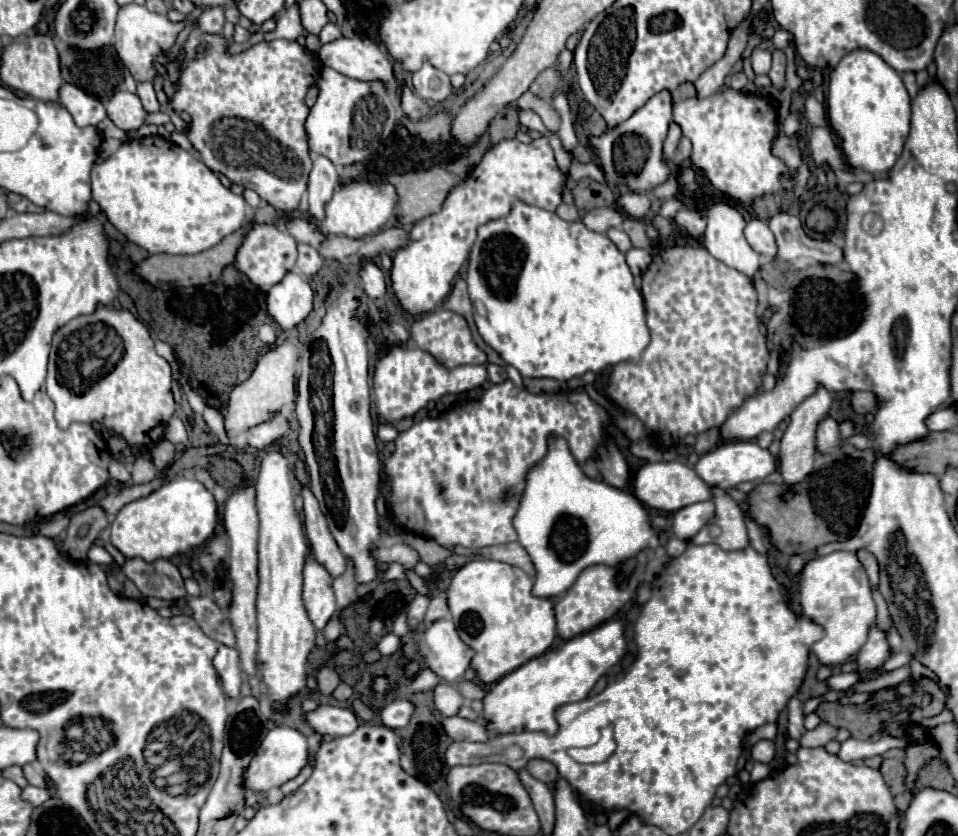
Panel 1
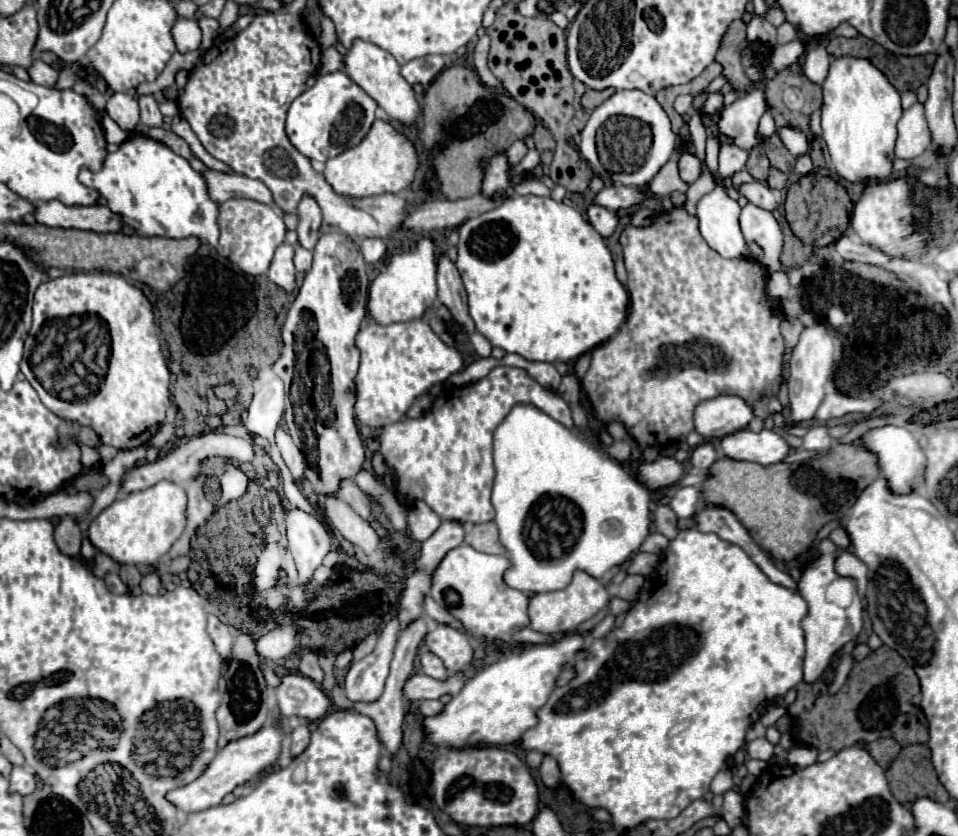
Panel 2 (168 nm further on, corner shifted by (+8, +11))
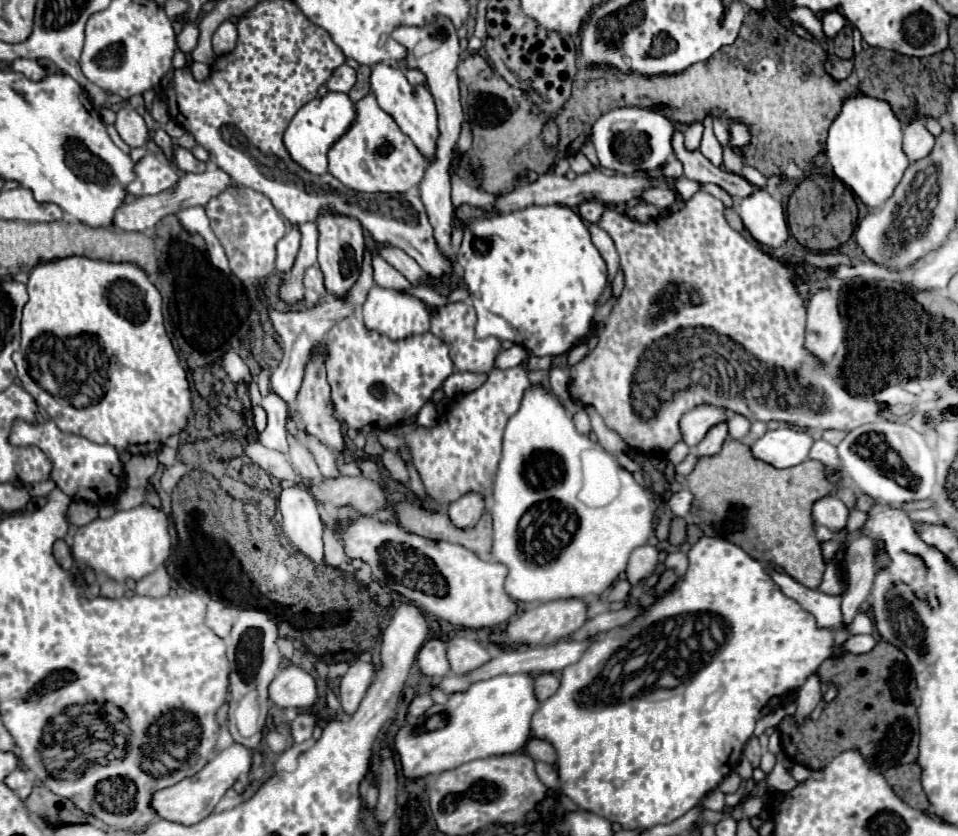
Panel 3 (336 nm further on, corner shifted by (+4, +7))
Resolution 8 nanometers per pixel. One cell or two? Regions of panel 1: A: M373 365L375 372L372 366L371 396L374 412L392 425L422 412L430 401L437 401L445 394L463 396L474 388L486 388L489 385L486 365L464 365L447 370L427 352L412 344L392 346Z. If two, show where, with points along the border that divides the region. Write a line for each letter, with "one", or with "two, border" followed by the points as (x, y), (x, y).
A: one

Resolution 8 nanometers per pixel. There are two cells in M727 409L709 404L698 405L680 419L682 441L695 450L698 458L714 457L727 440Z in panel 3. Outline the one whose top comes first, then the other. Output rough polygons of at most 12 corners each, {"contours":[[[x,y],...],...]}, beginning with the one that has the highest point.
{"contours":[[[698,405],[680,419],[682,441],[696,445],[727,424],[727,409]],[[727,424],[715,425],[696,445],[698,458],[714,457],[727,440]]]}

